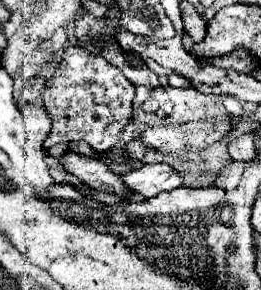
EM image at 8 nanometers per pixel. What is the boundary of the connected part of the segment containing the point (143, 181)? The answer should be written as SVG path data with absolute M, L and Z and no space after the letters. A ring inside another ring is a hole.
M144 164L142 168L134 168L122 176L126 186L144 198L152 198L162 192L170 192L180 188L184 178L178 170L168 164Z

